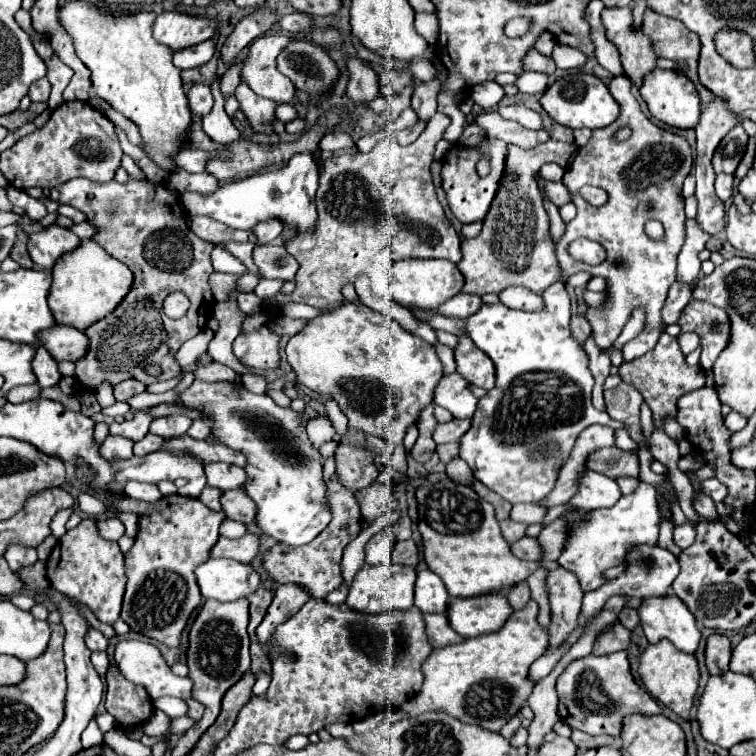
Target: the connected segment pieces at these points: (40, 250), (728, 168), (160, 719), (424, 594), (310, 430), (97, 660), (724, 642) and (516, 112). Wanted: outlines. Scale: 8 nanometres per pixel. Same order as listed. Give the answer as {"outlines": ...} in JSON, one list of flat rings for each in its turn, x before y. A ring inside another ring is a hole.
{"outlines":[[[52,224,44,228,44,234,32,234,28,238,28,254,38,268,50,270,62,254,74,250,78,244,80,238,72,230]],[[736,126,732,128,724,140,720,142,720,148,716,148,714,152,714,158,712,158,712,166,714,166,714,172,720,174,734,174,738,162,742,160,742,154,746,150,746,132,742,126]],[[154,710,150,722,144,724,144,732,150,736,168,736,168,726,170,718,162,710]],[[420,570,414,588,414,606,420,612,434,612,442,614,448,606,448,592,438,574,432,570]],[[323,416,311,419,308,422,306,431,315,449,319,449,322,444,330,441,336,433,332,422]],[[92,652,90,660,92,660,94,668,96,668,100,674,106,674,106,668,108,668,108,664,110,664,110,662,108,662,106,652]],[[712,634,706,640,706,666,710,674,722,674,728,670,728,662,730,662,730,640,724,634]],[[498,106,496,112,498,112,500,116,504,116,504,120,520,122,520,124,524,124,526,128,534,128,534,130,536,130,536,128,542,128,540,116,538,116,534,110,526,108,526,106]]]}

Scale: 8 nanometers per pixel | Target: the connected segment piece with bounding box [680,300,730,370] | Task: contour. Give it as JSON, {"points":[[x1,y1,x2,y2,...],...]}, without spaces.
{"points":[[690,300,690,304,680,314,680,328,684,332,696,332,700,336,702,356,700,364,708,370,716,362,720,348,728,344,728,316,722,308,708,302]]}

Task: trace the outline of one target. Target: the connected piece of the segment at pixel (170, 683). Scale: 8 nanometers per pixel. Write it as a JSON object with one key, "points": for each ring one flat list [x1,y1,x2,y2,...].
{"points":[[120,640,116,646,114,654,114,662,120,674,132,682,132,684,142,684,146,688,146,692,150,694,152,700,160,698,160,696,176,696,182,700,190,698,190,690,192,690,192,680,188,678,180,678,174,676,168,668,168,664,164,662,160,650,154,644,148,642,140,642,140,640]]}

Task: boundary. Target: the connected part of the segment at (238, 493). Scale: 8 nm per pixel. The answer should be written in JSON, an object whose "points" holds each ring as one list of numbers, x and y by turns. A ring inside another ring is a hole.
{"points":[[242,488,222,492,220,502,222,502,222,510,232,520,238,520,238,522,248,524,256,516,256,504,248,498,248,494]]}

